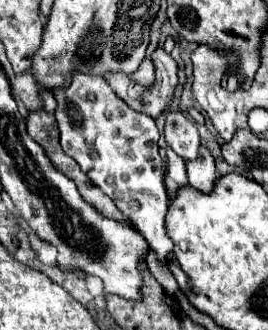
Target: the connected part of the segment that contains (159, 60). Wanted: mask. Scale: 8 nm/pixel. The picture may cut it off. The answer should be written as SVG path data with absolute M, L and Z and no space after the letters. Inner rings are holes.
M162 47L152 53L152 63L156 69L156 81L144 89L140 103L142 113L158 119L174 99L174 91L178 85L178 63Z

